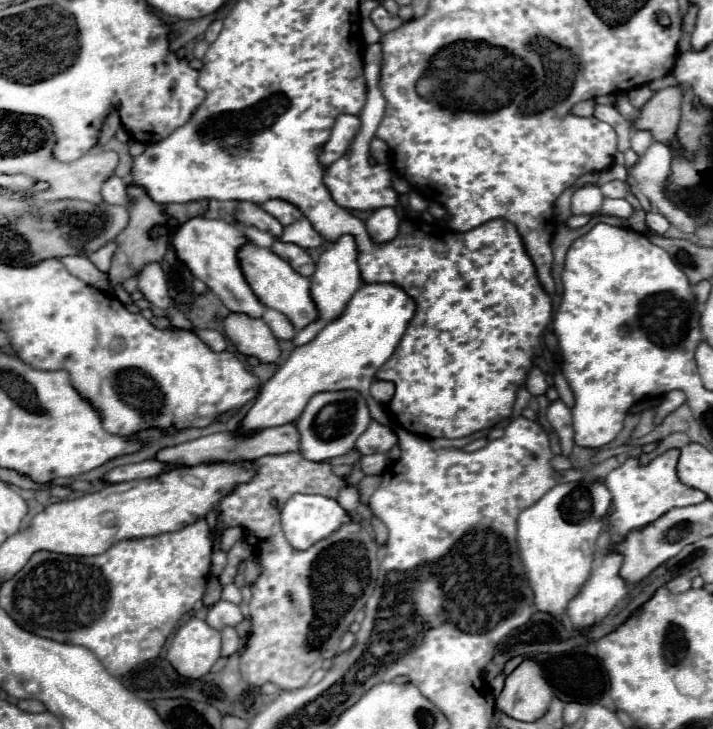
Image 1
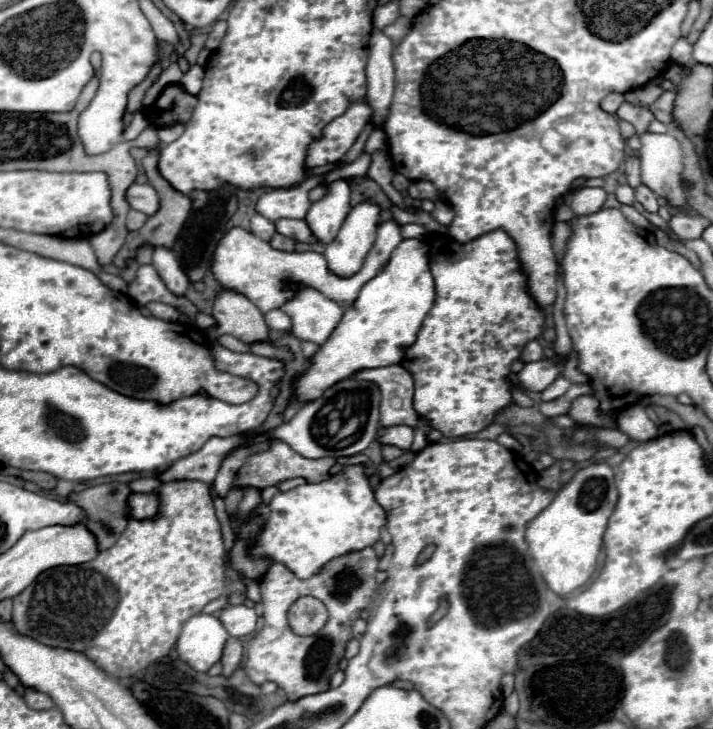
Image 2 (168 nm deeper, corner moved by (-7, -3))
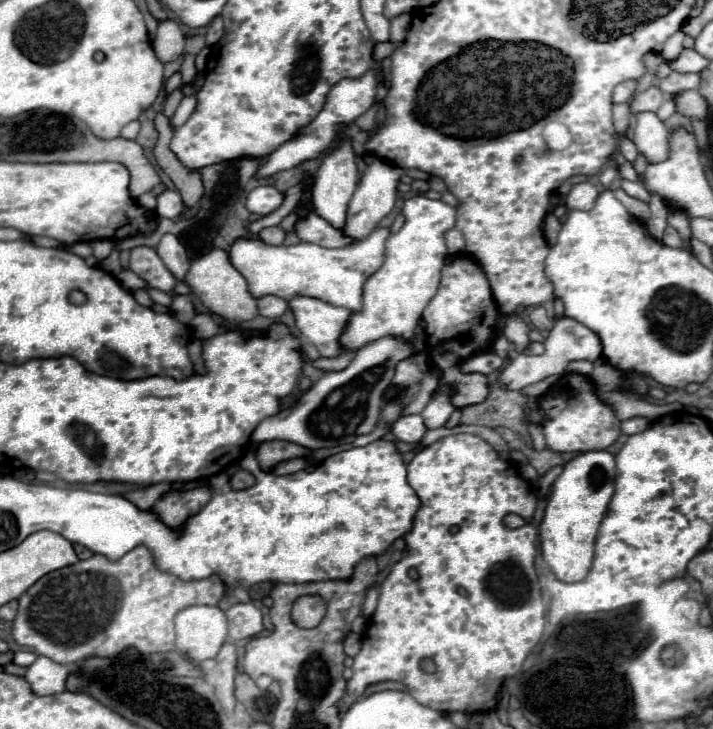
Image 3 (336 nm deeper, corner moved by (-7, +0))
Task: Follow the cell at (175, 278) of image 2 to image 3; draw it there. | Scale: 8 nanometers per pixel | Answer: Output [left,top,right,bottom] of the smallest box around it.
[156,234,190,280]

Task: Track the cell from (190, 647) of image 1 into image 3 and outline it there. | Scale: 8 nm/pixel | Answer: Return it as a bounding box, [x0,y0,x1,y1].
[174,606,228,662]

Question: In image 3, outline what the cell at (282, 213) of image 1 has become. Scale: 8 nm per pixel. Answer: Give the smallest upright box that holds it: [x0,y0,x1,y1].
[246,186,284,216]

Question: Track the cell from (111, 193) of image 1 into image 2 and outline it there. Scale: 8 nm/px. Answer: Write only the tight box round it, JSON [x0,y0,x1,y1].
[126,183,158,215]

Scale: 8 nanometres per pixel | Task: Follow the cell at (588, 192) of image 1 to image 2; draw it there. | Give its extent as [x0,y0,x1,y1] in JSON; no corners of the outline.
[572,187,606,217]

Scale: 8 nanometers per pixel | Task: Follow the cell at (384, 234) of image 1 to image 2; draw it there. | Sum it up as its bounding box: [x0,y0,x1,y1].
[212,221,402,313]

